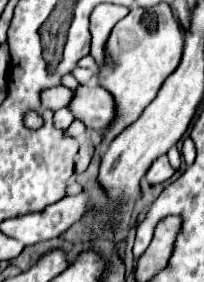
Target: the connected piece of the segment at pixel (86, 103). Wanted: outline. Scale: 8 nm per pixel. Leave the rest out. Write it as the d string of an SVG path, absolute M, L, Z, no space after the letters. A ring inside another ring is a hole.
M81 85L69 107L75 119L81 119L87 127L95 129L95 133L105 131L115 121L115 99L111 99L111 93L99 85Z

